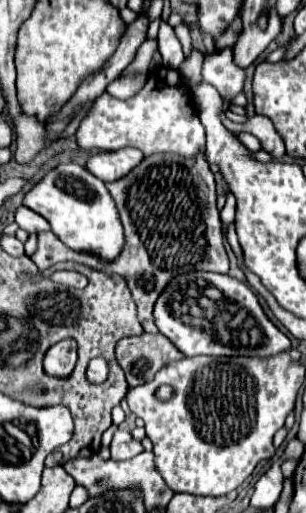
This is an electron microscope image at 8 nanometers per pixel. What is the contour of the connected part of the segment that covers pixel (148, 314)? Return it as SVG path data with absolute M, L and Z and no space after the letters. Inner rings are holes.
M205 150L193 158L165 152L145 156L137 168L105 186L115 200L125 232L121 254L113 262L103 262L95 254L91 256L89 252L75 252L67 248L53 232L39 232L37 250L31 260L41 270L51 268L55 262L75 260L95 270L123 276L137 304L143 330L157 332L153 324L153 304L159 298L159 292L163 292L167 286L167 280L189 270L207 270L219 274L227 274L229 270L229 258L221 236L219 210L215 206L217 194L213 172L209 170Z

